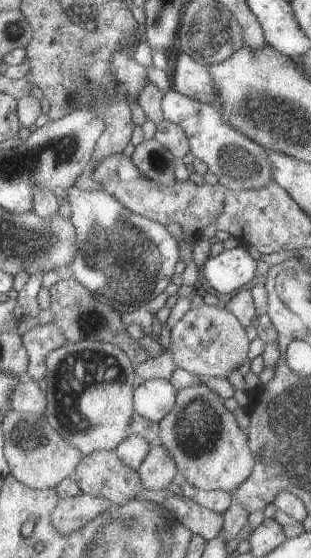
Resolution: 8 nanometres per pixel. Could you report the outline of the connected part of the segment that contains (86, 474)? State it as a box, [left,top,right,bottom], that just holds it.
[72,450,146,506]

